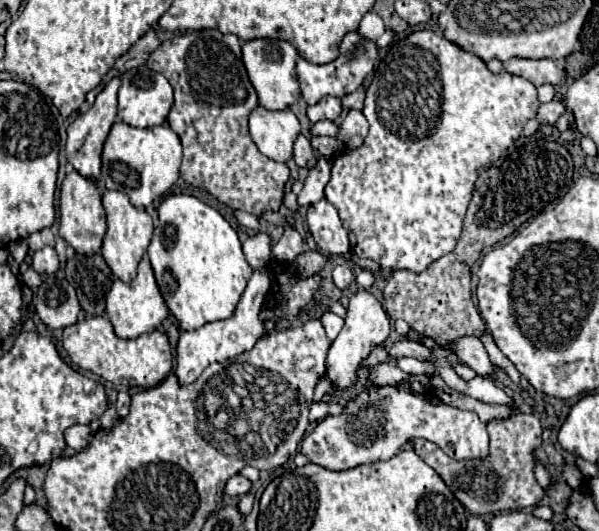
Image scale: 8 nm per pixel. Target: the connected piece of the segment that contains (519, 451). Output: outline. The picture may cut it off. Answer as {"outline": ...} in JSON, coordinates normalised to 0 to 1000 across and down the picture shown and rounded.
{"outline":[[[855,782],[845,793],[815,797],[818,861],[798,868],[758,868],[718,831],[688,831],[691,849],[741,902],[761,940],[791,970],[868,962],[905,944],[908,921],[891,902],[888,849],[905,834],[905,804],[891,782]]]}

